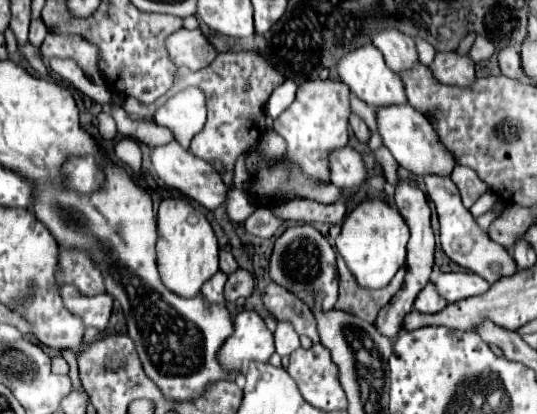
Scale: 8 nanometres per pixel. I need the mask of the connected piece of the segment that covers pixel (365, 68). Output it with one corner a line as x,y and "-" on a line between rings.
365,43
363,47
343,55
337,61
337,73
339,73
339,81
345,83
351,89
351,93
355,93
359,99
363,99
373,109
383,107
383,105
407,103
407,97
405,97
403,83
401,83
399,75
387,67
383,55
371,43

